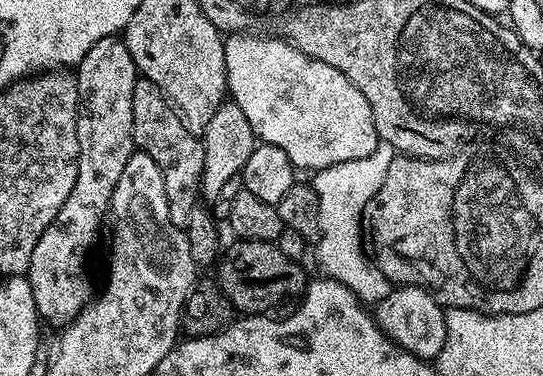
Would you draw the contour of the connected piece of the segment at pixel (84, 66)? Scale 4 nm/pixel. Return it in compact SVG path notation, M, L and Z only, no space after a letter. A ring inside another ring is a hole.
M107 35L102 37L102 41L94 41L94 45L90 45L90 53L86 53L86 57L82 57L82 61L76 64L74 74L78 85L78 177L74 181L74 189L70 189L70 197L66 197L52 224L44 230L42 237L38 237L38 245L34 245L34 253L26 272L28 284L34 293L37 313L45 324L53 323L56 329L67 327L93 298L92 283L84 276L84 251L90 250L92 242L100 235L100 218L108 215L114 185L118 185L118 177L122 177L122 169L126 169L126 161L130 161L134 150L134 85L138 72L123 38Z

